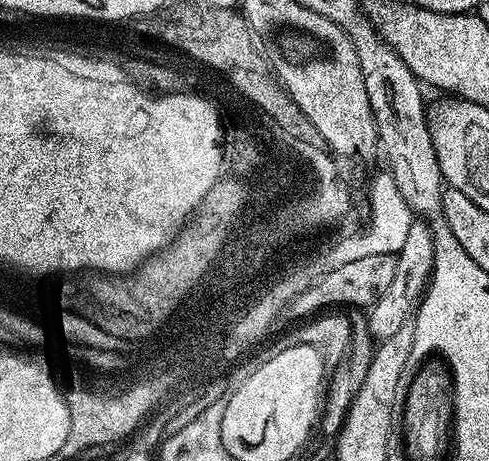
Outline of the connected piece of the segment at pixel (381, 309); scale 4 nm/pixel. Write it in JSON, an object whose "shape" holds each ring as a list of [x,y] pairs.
{"shape":[[[416,219],[408,227],[408,235],[404,238],[404,247],[396,255],[392,283],[384,290],[384,295],[376,299],[376,303],[368,309],[368,327],[374,339],[383,339],[395,334],[404,321],[415,316],[420,298],[434,276],[434,236],[430,226],[421,219]]]}

